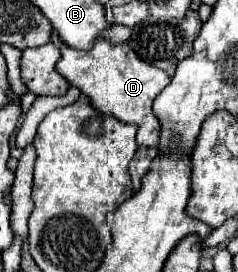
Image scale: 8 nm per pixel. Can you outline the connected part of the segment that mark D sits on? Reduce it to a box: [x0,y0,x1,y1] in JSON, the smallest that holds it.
[51,32,171,148]

